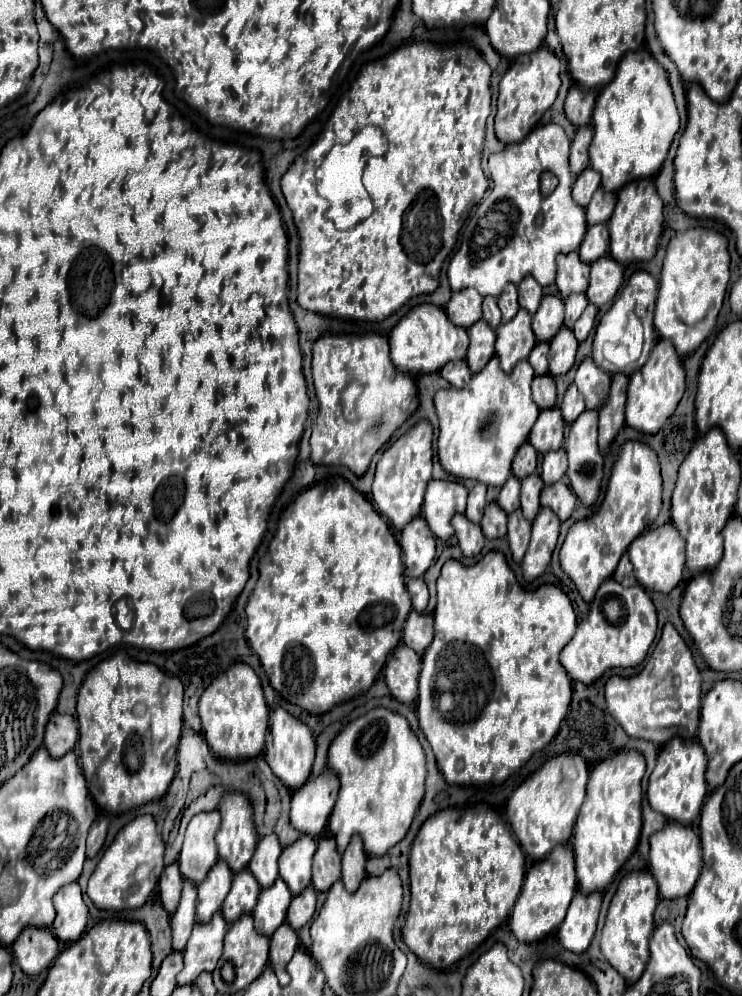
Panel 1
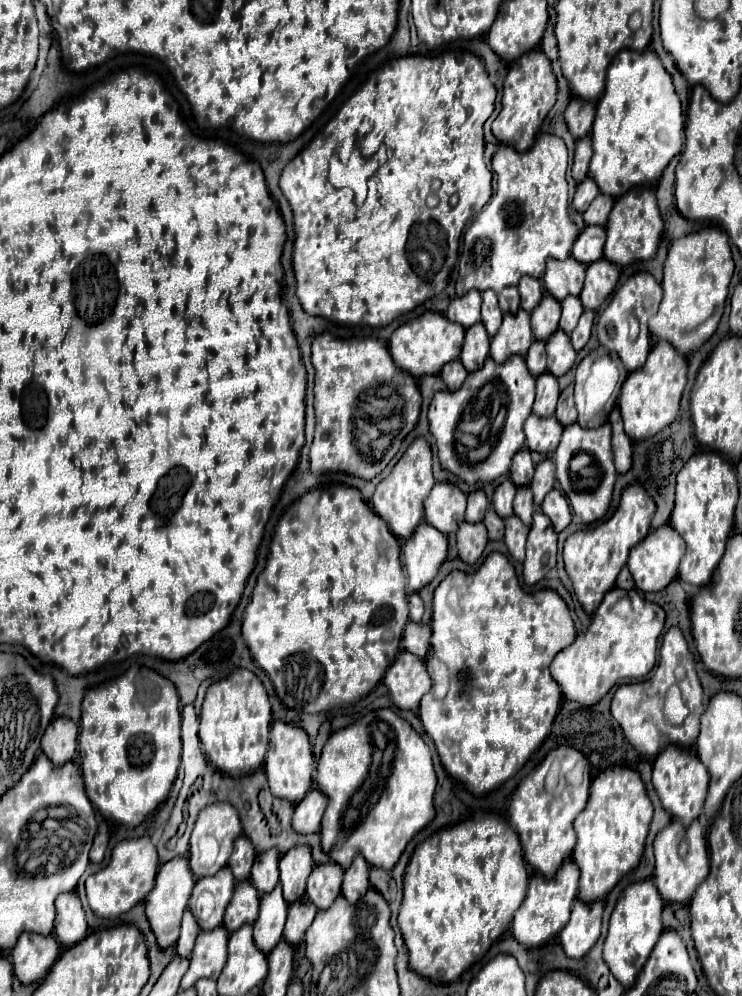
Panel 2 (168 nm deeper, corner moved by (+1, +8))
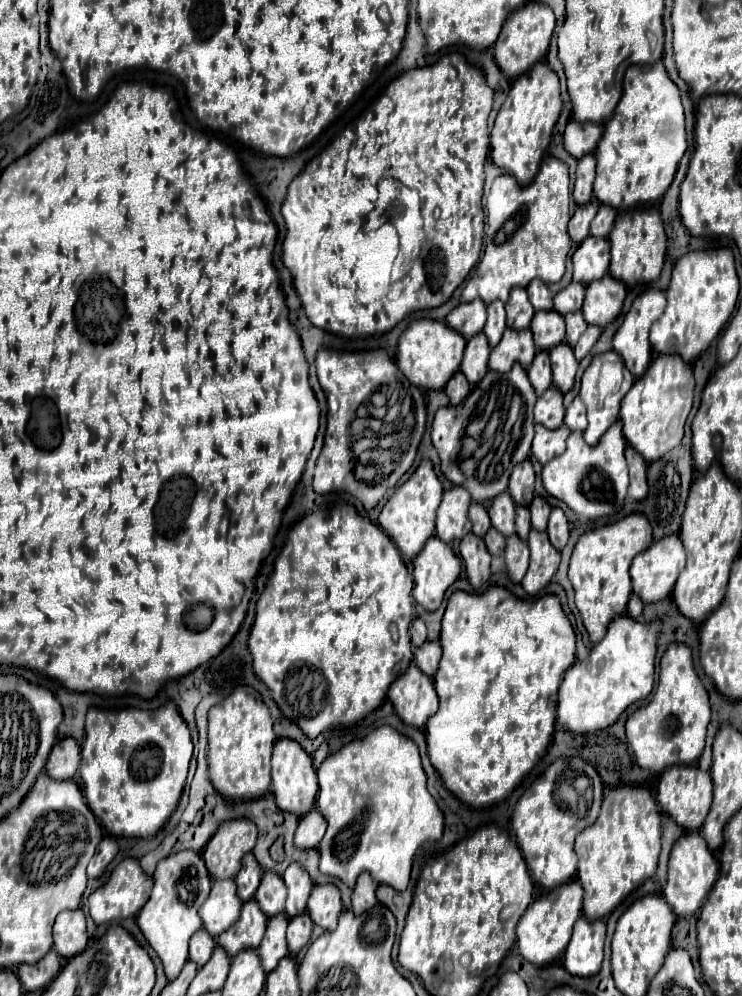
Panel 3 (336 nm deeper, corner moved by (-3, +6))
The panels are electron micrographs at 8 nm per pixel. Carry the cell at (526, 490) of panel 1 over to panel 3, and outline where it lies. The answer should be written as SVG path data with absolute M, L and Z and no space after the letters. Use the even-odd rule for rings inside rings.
M516 506L516 534L520 540L528 540L530 532L530 510L526 506Z

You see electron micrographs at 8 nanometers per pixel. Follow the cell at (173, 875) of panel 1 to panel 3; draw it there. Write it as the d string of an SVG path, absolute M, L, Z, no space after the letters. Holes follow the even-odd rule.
M182 850L162 858L154 870L154 886L150 900L138 914L138 926L146 936L148 944L154 948L158 958L164 964L168 980L176 980L182 966L188 960L188 942L202 928L202 918L198 908L208 898L212 888L212 878L206 870L204 858L200 852ZM188 898L188 902L184 902Z

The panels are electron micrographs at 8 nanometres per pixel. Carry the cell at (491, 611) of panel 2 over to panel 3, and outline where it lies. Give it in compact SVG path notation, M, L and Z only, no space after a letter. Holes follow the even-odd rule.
M492 586L484 594L466 594L466 592L456 592L452 594L444 620L442 620L442 636L440 636L440 646L442 646L442 660L438 674L434 676L434 688L440 698L440 708L436 716L432 716L426 724L426 744L428 744L428 756L430 764L436 768L440 774L444 786L448 792L452 792L458 800L472 808L482 808L490 806L496 802L502 802L518 784L520 780L538 764L538 760L546 754L546 748L552 740L554 734L554 722L556 722L556 702L558 702L558 686L564 676L564 672L576 662L576 634L560 606L560 600L556 596L542 596L536 602L524 602L514 598L508 590Z

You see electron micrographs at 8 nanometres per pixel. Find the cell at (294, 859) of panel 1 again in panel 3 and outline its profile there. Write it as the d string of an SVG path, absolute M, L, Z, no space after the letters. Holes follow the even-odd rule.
M292 864L284 872L284 884L286 884L286 916L294 918L306 910L306 900L314 888L314 882L300 870L300 866Z

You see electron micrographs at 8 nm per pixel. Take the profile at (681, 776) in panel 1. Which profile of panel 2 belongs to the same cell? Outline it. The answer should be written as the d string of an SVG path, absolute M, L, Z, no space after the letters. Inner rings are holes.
M672 744L672 748L666 748L654 760L654 770L652 770L654 790L656 790L664 810L670 812L682 824L692 824L700 816L700 812L704 808L706 792L708 792L708 782L710 782L708 770L704 768L700 758L692 750L676 748Z

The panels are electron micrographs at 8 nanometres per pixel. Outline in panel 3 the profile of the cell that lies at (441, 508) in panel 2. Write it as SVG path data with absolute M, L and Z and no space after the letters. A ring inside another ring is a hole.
M454 486L452 490L444 492L436 520L436 536L440 540L450 544L454 540L462 540L470 532L470 504L472 498L462 486Z

